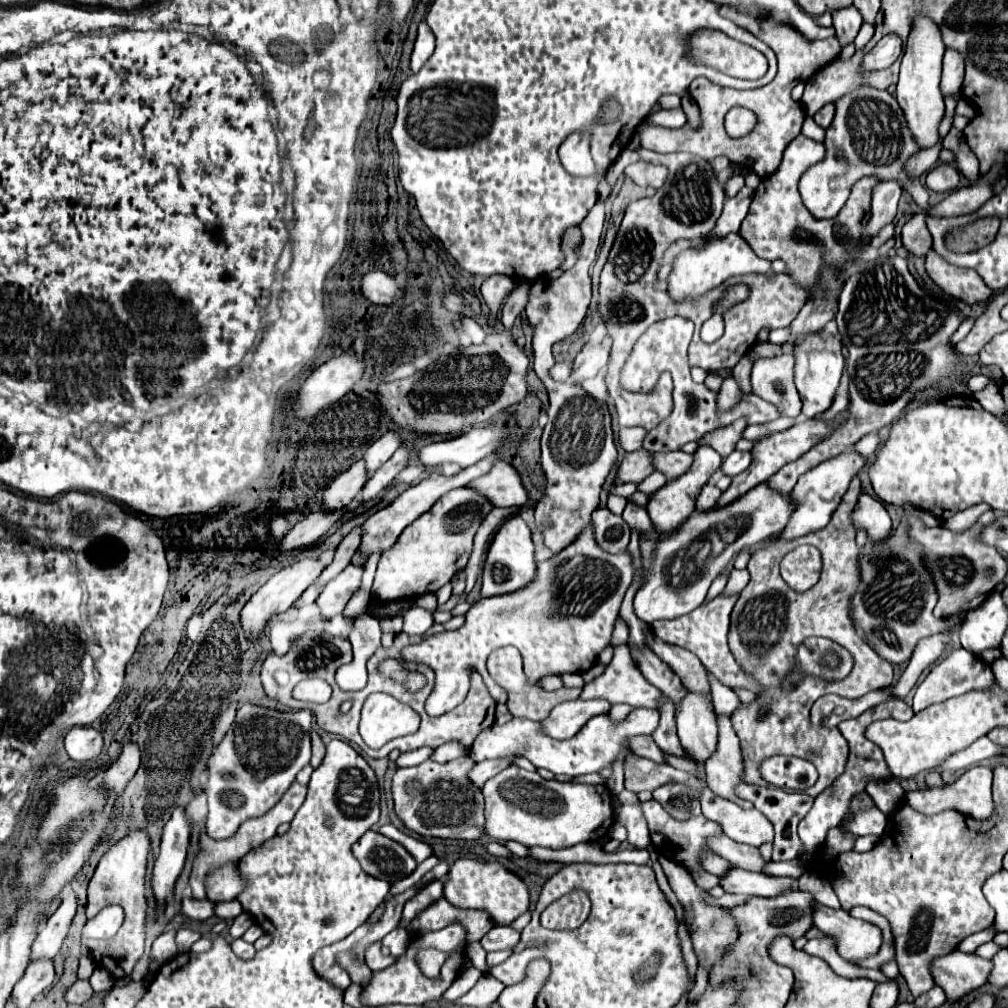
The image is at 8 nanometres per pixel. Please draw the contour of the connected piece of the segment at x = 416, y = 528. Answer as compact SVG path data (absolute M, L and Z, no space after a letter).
M461 487L445 493L441 501L437 501L425 515L421 515L421 519L415 519L409 527L405 527L401 539L397 539L397 543L379 559L371 595L385 605L375 607L373 613L379 619L393 617L401 609L401 601L397 599L415 599L451 581L451 577L467 565L473 551L473 535L491 509L493 507L485 497L467 487Z

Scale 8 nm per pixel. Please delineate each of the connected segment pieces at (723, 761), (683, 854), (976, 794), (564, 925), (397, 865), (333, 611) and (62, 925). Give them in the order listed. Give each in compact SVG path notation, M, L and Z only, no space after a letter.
M719 717L719 741L717 741L717 751L713 757L705 761L705 781L707 787L715 793L721 795L733 803L737 803L743 809L751 809L753 803L739 799L733 789L737 783L741 783L741 771L743 771L743 759L741 759L741 749L739 749L739 739L731 727L729 717Z
M655 799L645 801L645 803L641 803L641 805L643 805L645 819L647 819L647 823L649 823L651 841L653 841L653 845L655 845L657 853L659 853L659 855L665 855L665 857L669 857L669 859L673 859L673 861L677 861L679 865L683 865L683 867L687 867L687 869L699 871L701 865L699 865L699 861L697 861L697 855L701 855L703 851L709 851L707 845L705 845L705 839L707 839L709 835L721 835L721 833L723 833L721 827L719 827L717 823L711 823L711 821L705 819L703 815L691 817L691 819L687 819L687 821L677 821L677 819L673 819Z
M971 767L967 773L961 775L961 779L957 779L955 783L949 783L943 789L927 789L927 791L909 791L905 795L905 801L909 803L909 807L915 807L917 813L921 815L935 815L939 811L945 809L957 809L973 819L989 819L989 815L993 815L993 797L991 797L991 769L989 767Z
M571 891L541 913L541 925L547 929L575 929L589 917L589 911L591 903L585 891Z
M373 829L353 843L351 851L365 873L377 879L385 879L387 883L411 875L417 867L417 861L401 843L383 837Z
M345 567L345 571L341 571L333 581L329 581L321 595L317 597L317 607L321 609L321 617L329 619L329 615L341 615L347 601L359 591L361 587L361 567Z
M71 891L63 897L59 909L41 925L41 931L33 943L33 959L43 957L51 959L59 953L75 911L77 911L77 895Z

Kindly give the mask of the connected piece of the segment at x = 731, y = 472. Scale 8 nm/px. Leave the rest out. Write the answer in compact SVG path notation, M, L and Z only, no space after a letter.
M733 451L721 465L721 471L729 477L735 477L739 473L743 473L751 463L751 453L741 453L741 451Z

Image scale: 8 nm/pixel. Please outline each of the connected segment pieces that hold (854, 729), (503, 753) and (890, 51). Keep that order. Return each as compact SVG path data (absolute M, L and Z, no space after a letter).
M886 701L865 711L865 713L862 713L859 717L855 717L855 719L849 719L849 721L839 723L839 731L843 733L843 737L845 737L847 743L849 743L849 751L851 751L851 753L849 753L849 763L847 763L845 771L843 771L825 791L821 791L821 795L815 797L813 809L811 809L811 811L805 815L805 819L799 823L799 839L801 839L801 843L803 843L803 853L801 853L801 857L805 857L805 855L811 857L811 855L819 853L821 845L825 843L827 831L829 831L831 827L839 827L839 825L841 825L843 815L847 815L847 811L849 811L849 799L853 799L853 795L863 793L867 781L891 777L891 775L889 775L889 767L887 767L885 759L883 759L881 749L879 749L875 743L871 743L869 739L865 739L865 735L863 735L863 733L865 733L865 727L867 727L869 723L877 721L877 719L887 719L887 717L891 717L891 719L897 719L897 721L909 721L913 716L914 712L911 706L905 702Z
M633 709L629 717L615 725L607 715L593 717L575 737L567 741L557 741L541 731L541 723L513 717L505 725L491 725L475 739L469 757L473 761L487 761L487 759L505 759L505 757L525 757L535 767L549 769L551 773L567 773L567 775L585 775L595 773L603 767L609 767L621 753L629 753L625 747L625 739L633 735L651 735L659 723L659 713L655 709Z
M887 35L869 53L863 55L861 73L871 73L871 71L877 71L877 69L885 69L899 55L901 55L901 39L897 35Z

